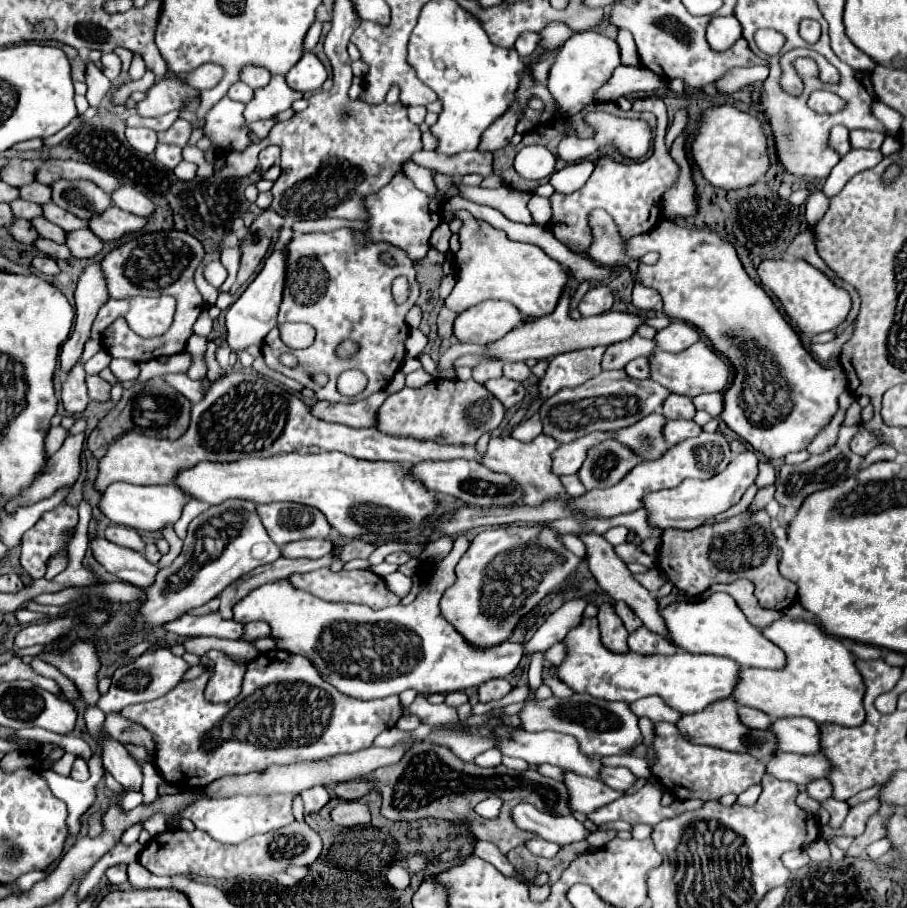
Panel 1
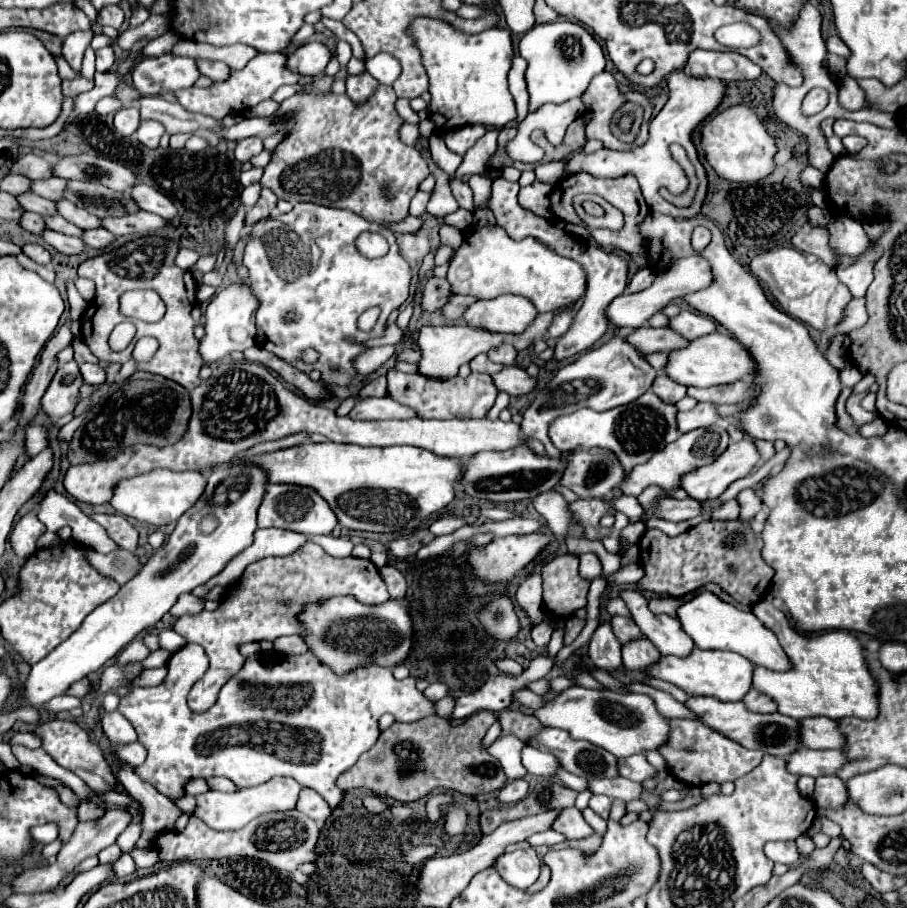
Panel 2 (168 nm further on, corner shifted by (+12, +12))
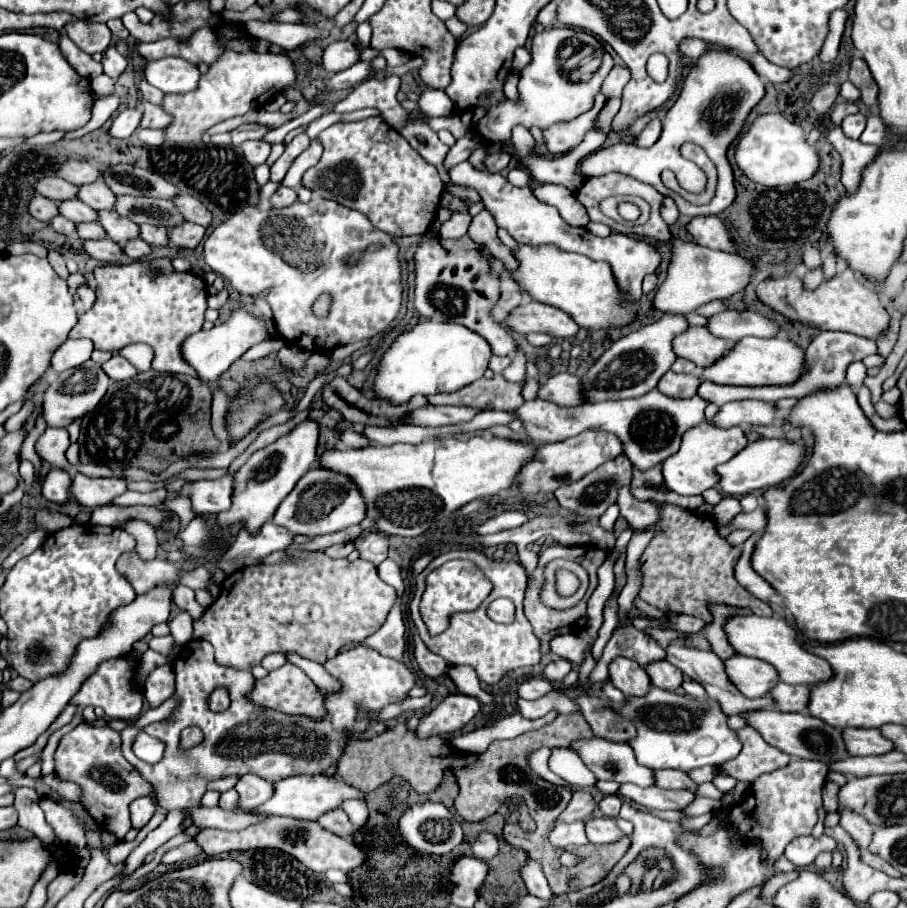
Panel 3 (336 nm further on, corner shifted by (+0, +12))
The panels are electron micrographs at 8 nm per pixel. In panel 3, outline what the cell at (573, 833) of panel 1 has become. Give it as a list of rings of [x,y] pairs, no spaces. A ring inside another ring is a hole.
[[[595,817],[585,823],[585,829],[587,829],[589,843],[593,845],[609,845],[625,837],[625,833],[617,827],[615,819],[611,817]]]

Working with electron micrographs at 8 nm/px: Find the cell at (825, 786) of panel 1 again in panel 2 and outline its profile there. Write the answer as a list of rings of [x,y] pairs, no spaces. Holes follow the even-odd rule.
[[[821,775],[815,779],[815,793],[813,801],[817,807],[823,809],[839,809],[847,801],[845,783],[835,775]]]

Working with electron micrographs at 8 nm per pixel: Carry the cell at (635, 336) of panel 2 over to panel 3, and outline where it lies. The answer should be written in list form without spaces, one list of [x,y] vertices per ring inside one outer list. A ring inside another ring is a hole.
[[[689,327],[683,335],[673,339],[673,351],[677,357],[693,361],[699,369],[713,365],[719,357],[729,353],[733,343],[709,333],[707,327]]]

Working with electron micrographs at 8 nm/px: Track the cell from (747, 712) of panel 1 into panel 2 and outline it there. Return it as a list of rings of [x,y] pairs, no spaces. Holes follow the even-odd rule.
[[[751,689],[741,701],[743,701],[745,707],[747,707],[749,711],[753,711],[753,713],[775,713],[775,711],[777,711],[777,705],[775,705],[769,697],[757,693],[755,689]]]

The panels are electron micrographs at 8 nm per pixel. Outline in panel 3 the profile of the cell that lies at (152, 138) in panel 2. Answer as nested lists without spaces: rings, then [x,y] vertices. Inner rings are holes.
[[[141,103],[143,105],[143,119],[141,119],[141,127],[151,127],[151,129],[163,129],[171,123],[171,117],[153,103]]]

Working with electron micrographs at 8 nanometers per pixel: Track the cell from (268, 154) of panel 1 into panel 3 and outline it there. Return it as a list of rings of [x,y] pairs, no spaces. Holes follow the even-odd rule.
[[[245,141],[245,143],[241,145],[241,151],[243,151],[245,159],[247,159],[253,167],[257,167],[257,165],[265,163],[265,159],[269,157],[271,145],[265,143],[265,141]]]

